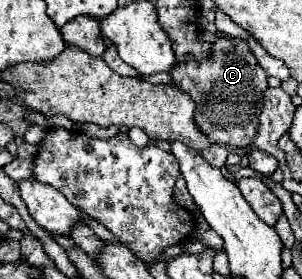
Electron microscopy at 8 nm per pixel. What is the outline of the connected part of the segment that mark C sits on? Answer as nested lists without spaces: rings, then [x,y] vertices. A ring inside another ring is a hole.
[[[220,38],[212,44],[210,58],[184,60],[170,70],[174,84],[188,92],[196,102],[196,124],[214,144],[228,144],[236,148],[248,146],[258,130],[258,114],[262,92],[268,88],[266,70],[258,66],[248,44],[240,38]]]

